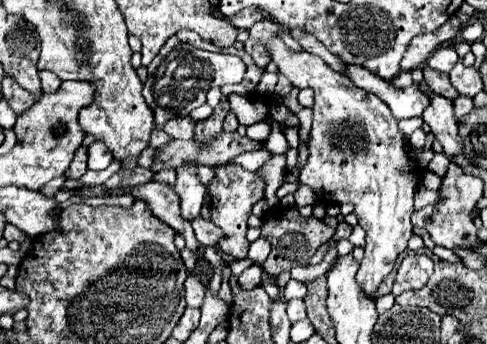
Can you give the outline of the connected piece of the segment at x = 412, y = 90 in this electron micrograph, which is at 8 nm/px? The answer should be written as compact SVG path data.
M348 65L346 75L362 89L372 91L376 97L380 97L388 107L392 109L396 119L412 119L412 117L422 117L424 109L428 107L428 97L416 87L394 87L390 81L384 81L370 71L364 71L364 67Z

